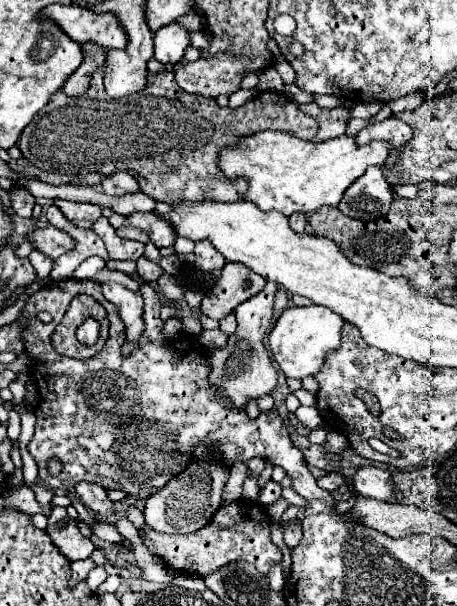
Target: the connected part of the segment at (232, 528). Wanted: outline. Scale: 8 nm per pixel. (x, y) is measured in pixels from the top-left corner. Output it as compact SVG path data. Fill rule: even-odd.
M249 500L223 504L217 510L215 518L195 534L163 534L163 532L145 528L141 538L145 546L165 562L165 566L177 572L195 574L195 576L211 574L219 570L221 566L229 562L237 562L237 560L247 560L255 564L255 568L261 574L267 574L271 566L283 558L281 550L271 542L269 516L265 514L263 506Z

